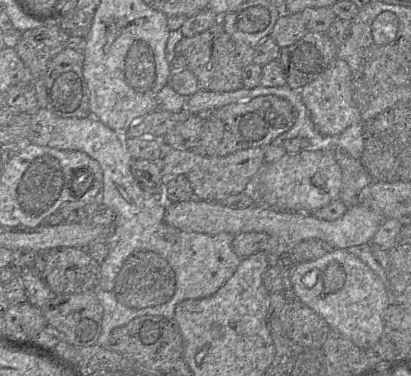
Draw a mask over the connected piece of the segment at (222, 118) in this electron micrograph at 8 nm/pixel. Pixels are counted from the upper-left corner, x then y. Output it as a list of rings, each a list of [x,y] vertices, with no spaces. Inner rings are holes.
[[[275,95],[232,103],[205,115],[200,140],[193,150],[205,156],[227,156],[245,149],[266,147],[287,132],[296,119],[297,111],[292,104]]]

